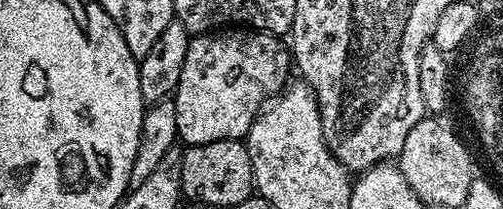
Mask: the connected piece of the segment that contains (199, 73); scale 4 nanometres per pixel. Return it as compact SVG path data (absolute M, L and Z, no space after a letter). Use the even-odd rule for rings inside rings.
M223 28L218 32L192 37L185 56L185 68L181 68L181 80L173 95L177 108L178 141L187 146L196 146L209 144L213 140L246 139L253 120L265 103L288 85L287 69L292 69L292 66L293 58L284 39L267 34L264 30Z

